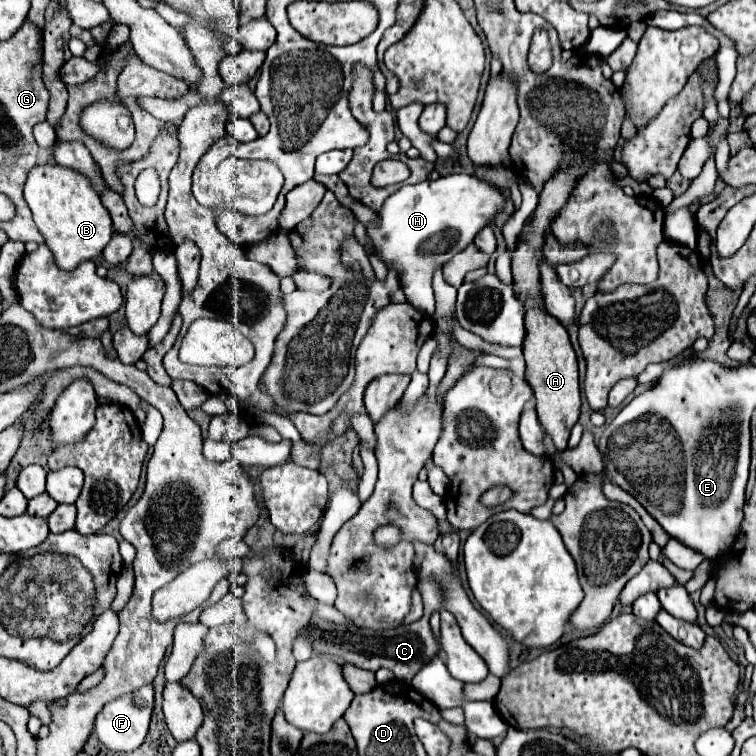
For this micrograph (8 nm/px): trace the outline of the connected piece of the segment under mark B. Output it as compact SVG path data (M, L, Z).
M59 164L35 166L25 182L25 200L33 212L33 220L53 252L55 264L61 270L73 270L85 260L95 260L113 236L111 214L103 208L101 198L91 188L89 180Z

